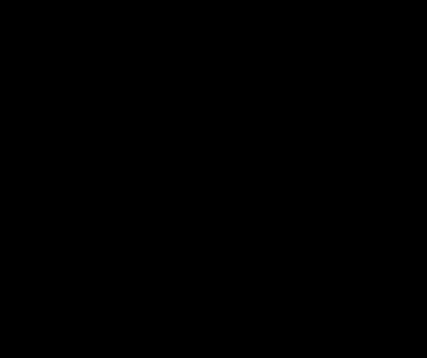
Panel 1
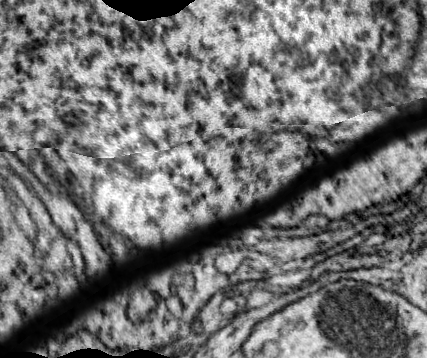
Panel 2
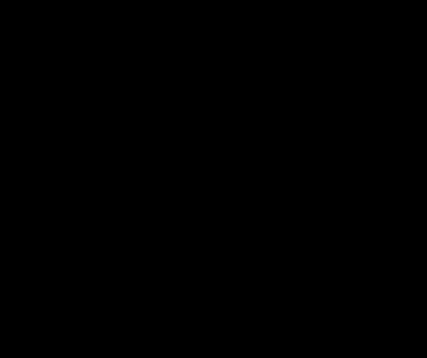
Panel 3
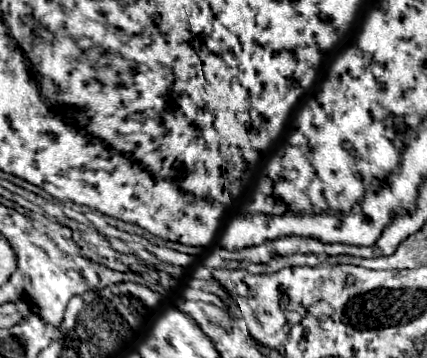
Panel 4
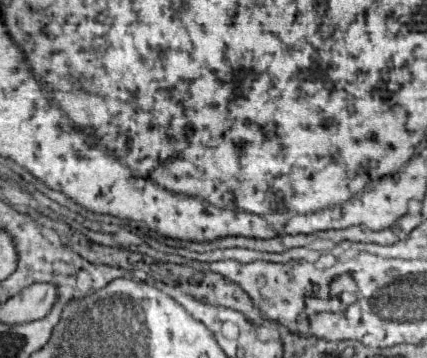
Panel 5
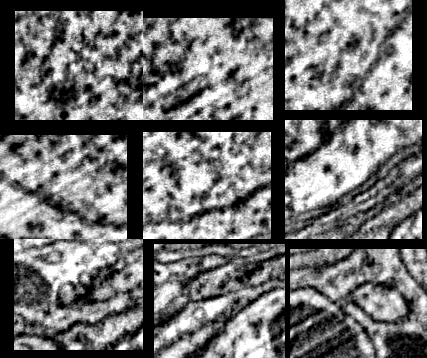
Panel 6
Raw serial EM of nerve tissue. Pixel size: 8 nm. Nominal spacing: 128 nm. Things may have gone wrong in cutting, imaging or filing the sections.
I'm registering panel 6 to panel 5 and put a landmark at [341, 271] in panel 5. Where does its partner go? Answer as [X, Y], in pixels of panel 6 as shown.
[99, 262]

